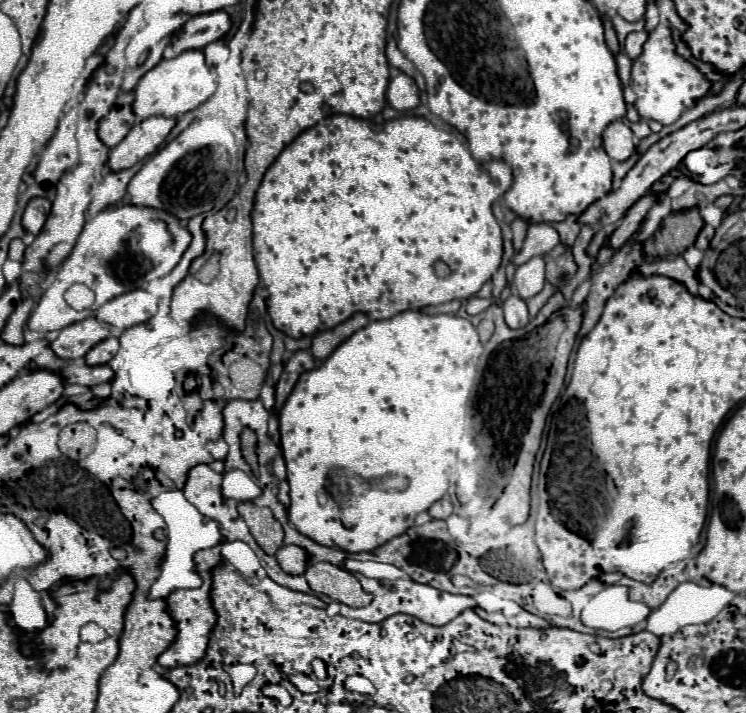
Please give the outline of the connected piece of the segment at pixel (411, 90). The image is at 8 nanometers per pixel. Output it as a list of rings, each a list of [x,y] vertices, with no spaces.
[[[402,72],[396,78],[390,80],[386,98],[388,98],[388,104],[394,110],[412,110],[420,104],[416,82],[410,76],[402,74]]]

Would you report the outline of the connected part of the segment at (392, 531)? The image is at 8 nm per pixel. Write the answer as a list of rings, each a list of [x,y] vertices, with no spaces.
[[[406,310],[388,320],[370,322],[368,326],[360,328],[348,340],[344,340],[318,368],[304,372],[296,382],[296,388],[288,396],[286,404],[280,410],[280,442],[282,442],[282,456],[288,468],[288,484],[290,484],[290,506],[288,506],[288,520],[290,524],[304,536],[312,538],[322,546],[338,546],[346,552],[372,552],[374,548],[382,546],[394,536],[404,534],[414,518],[420,512],[426,512],[436,500],[446,496],[450,468],[456,462],[456,450],[460,444],[460,426],[466,422],[466,404],[470,398],[470,390],[476,376],[476,364],[480,354],[484,352],[476,328],[452,314],[436,314],[428,316],[422,312]]]

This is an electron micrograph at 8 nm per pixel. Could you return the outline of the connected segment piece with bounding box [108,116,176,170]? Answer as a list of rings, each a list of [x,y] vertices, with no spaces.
[[[150,116],[138,120],[128,132],[128,136],[116,148],[110,150],[108,166],[112,170],[124,170],[144,160],[146,156],[154,154],[154,150],[158,150],[160,144],[166,142],[174,126],[176,118],[166,118],[166,116]]]

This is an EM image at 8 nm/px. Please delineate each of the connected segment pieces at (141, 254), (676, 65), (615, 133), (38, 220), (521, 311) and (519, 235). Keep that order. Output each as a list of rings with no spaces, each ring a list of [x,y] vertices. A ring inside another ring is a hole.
[[[120,202],[104,208],[98,216],[86,222],[82,234],[78,236],[76,246],[72,248],[68,258],[60,264],[56,278],[46,288],[36,310],[28,318],[28,328],[46,334],[50,330],[62,330],[78,320],[84,320],[86,316],[90,316],[88,312],[98,310],[104,302],[120,294],[132,292],[140,288],[144,282],[166,276],[180,262],[190,242],[192,242],[190,230],[184,228],[180,220],[168,212],[148,206],[136,206],[130,202]],[[76,282],[82,282],[92,292],[96,292],[96,302],[92,304],[90,310],[82,314],[70,308],[62,298],[62,294]]]
[[[658,24],[646,44],[644,52],[633,61],[630,87],[636,94],[636,110],[642,120],[656,120],[662,126],[668,126],[680,118],[680,114],[692,108],[702,96],[706,96],[710,82],[686,60],[676,56],[674,44],[670,38],[670,28]]]
[[[622,120],[610,122],[602,134],[602,146],[612,160],[628,160],[636,148],[630,126]]]
[[[32,198],[24,210],[24,216],[22,216],[22,226],[32,232],[34,236],[40,234],[40,230],[44,228],[46,224],[46,218],[52,210],[52,202],[48,198]]]
[[[512,294],[504,304],[502,304],[502,310],[504,310],[504,320],[510,328],[518,330],[518,328],[524,328],[528,324],[528,308],[526,308],[526,302]]]
[[[516,218],[512,224],[512,232],[514,232],[514,250],[520,250],[524,238],[526,238],[526,230],[528,230],[528,222],[522,218]]]

